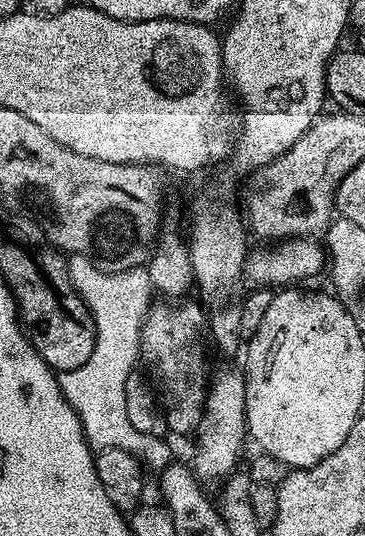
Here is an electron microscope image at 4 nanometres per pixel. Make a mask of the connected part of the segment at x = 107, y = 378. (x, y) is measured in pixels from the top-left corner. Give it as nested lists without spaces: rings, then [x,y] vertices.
[[[86,254],[71,255],[68,263],[72,282],[94,319],[96,344],[92,358],[88,358],[84,366],[57,373],[60,390],[64,398],[68,398],[72,410],[76,410],[91,449],[124,450],[141,460],[143,469],[150,471],[151,468],[154,474],[160,474],[172,463],[167,441],[160,436],[140,434],[140,430],[128,422],[128,409],[124,403],[124,382],[128,382],[128,374],[136,371],[139,363],[142,323],[147,309],[152,306],[150,276],[145,267],[105,272]]]

